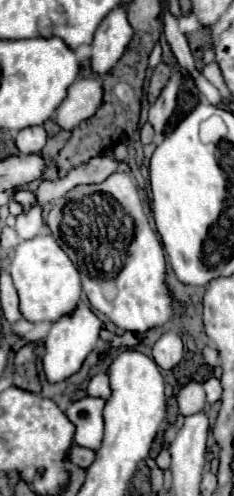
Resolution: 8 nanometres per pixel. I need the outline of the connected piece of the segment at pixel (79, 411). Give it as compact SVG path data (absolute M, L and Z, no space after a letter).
M86 396L82 400L76 400L66 410L66 416L76 426L74 442L78 446L98 450L102 444L102 408L106 400L104 398L92 398Z

